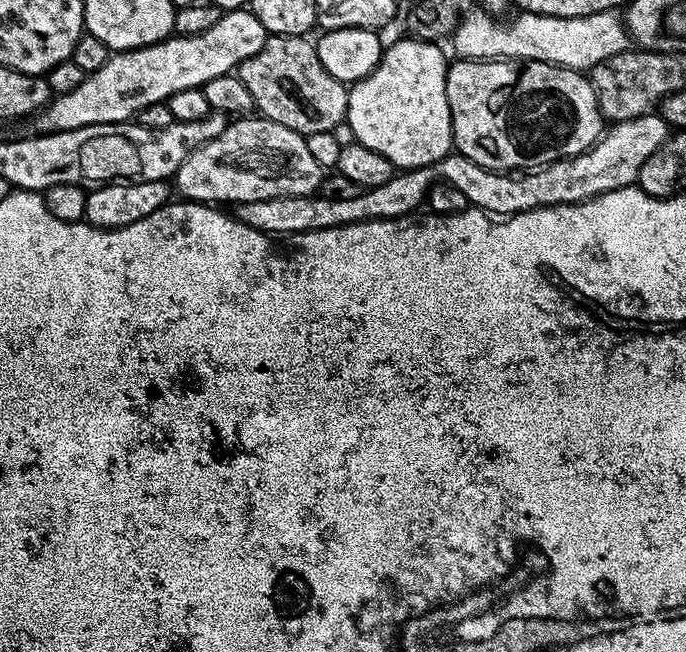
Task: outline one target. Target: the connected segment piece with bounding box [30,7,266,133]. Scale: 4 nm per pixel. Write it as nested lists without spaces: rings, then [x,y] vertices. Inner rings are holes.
[[[247,7],[237,8],[235,12],[224,12],[210,30],[197,36],[177,36],[175,34],[166,40],[160,40],[145,48],[135,48],[129,52],[118,52],[109,55],[106,63],[91,74],[85,75],[84,80],[74,90],[53,95],[52,99],[31,117],[37,133],[49,133],[78,130],[79,127],[94,126],[95,124],[116,124],[131,121],[133,117],[151,104],[163,104],[174,94],[191,88],[203,89],[210,78],[229,75],[250,54],[258,54],[264,45],[266,33],[262,22]]]

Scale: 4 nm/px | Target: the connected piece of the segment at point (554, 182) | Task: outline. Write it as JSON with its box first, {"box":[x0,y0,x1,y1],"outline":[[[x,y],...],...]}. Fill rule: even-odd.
{"box":[234,111,670,238],"outline":[[[650,111],[645,116],[639,116],[633,120],[622,120],[613,123],[601,135],[600,139],[582,154],[568,156],[565,160],[555,160],[553,164],[545,164],[543,168],[520,170],[513,174],[508,170],[483,168],[478,166],[478,162],[474,162],[470,158],[463,156],[462,153],[453,150],[430,168],[397,171],[390,178],[390,182],[382,182],[382,186],[363,189],[354,198],[326,198],[319,194],[262,198],[258,202],[246,202],[245,204],[235,205],[234,215],[237,220],[240,220],[246,226],[250,226],[259,232],[265,232],[267,236],[287,238],[297,236],[303,232],[313,232],[314,230],[345,228],[351,224],[361,224],[367,220],[399,220],[411,217],[415,213],[412,211],[419,204],[423,205],[425,203],[430,189],[437,182],[443,182],[454,190],[459,190],[462,194],[466,194],[471,207],[479,208],[480,211],[489,213],[496,218],[507,218],[516,216],[519,212],[529,212],[535,208],[549,208],[559,204],[577,204],[583,200],[606,194],[610,190],[633,187],[636,184],[636,179],[642,170],[642,166],[646,166],[646,158],[650,158],[650,154],[658,151],[668,141],[669,135],[670,125],[664,121],[664,117],[655,111]]]}

